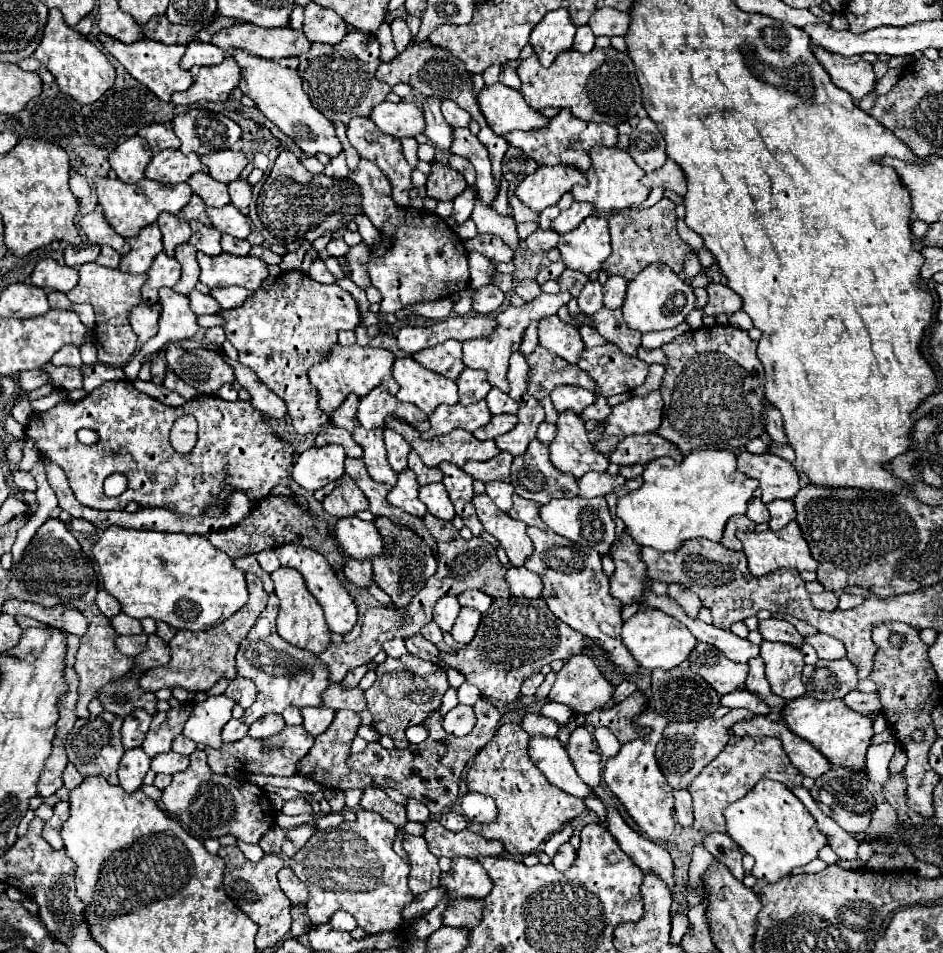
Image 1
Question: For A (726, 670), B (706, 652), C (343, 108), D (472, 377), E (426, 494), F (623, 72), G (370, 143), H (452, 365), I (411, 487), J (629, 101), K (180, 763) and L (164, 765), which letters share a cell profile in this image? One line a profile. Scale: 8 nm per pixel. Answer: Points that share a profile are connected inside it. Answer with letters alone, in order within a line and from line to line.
A B
C
D
E
F J
G
H
I
K L

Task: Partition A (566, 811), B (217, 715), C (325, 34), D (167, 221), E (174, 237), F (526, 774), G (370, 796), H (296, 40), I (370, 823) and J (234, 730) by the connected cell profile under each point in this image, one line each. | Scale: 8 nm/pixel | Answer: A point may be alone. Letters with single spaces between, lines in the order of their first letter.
A F
B
C
D E
G
H
I
J

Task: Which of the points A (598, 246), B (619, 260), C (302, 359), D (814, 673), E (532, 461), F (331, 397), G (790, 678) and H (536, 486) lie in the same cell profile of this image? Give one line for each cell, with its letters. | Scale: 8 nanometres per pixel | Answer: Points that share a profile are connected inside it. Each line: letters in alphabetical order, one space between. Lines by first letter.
A
B
C
D
E H
F
G

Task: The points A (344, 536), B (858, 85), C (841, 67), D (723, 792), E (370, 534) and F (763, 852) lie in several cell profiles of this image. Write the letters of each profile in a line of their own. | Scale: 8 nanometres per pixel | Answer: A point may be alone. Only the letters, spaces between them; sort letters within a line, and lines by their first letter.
A E
B C
D
F

